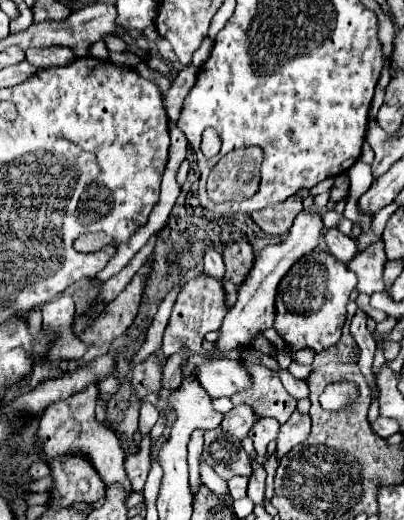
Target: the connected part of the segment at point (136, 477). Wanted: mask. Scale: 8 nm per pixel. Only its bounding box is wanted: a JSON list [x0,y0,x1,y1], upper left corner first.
[125,439,149,491]

